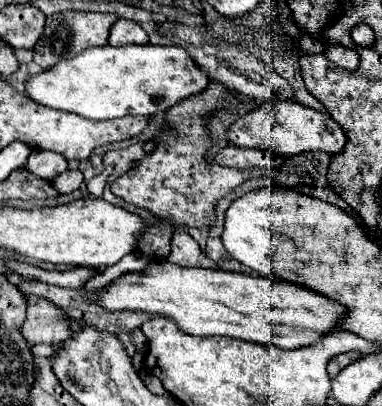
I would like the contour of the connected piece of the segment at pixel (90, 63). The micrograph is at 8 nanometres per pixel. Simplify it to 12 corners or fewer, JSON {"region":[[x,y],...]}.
{"region":[[100,46],[26,78],[90,120],[154,116],[208,76],[172,46]]}

